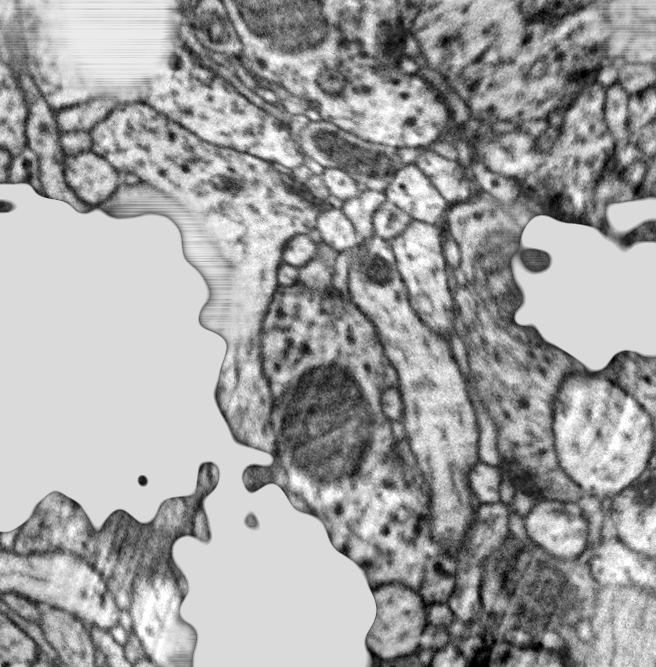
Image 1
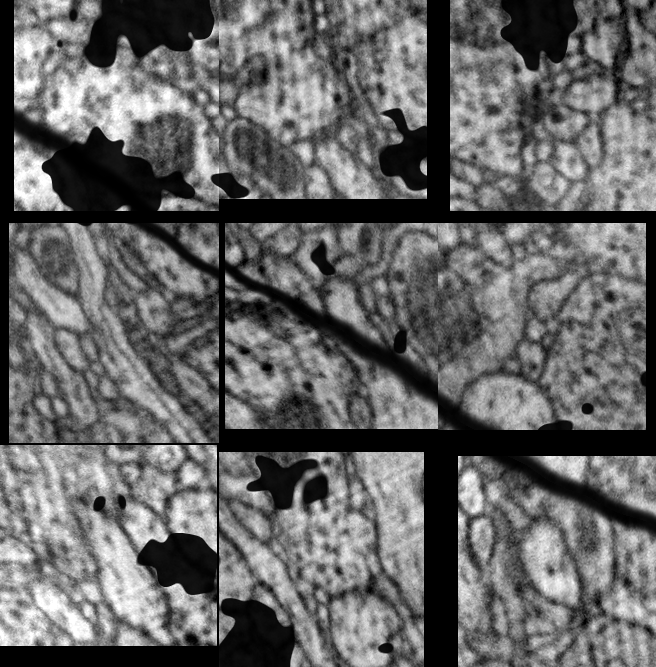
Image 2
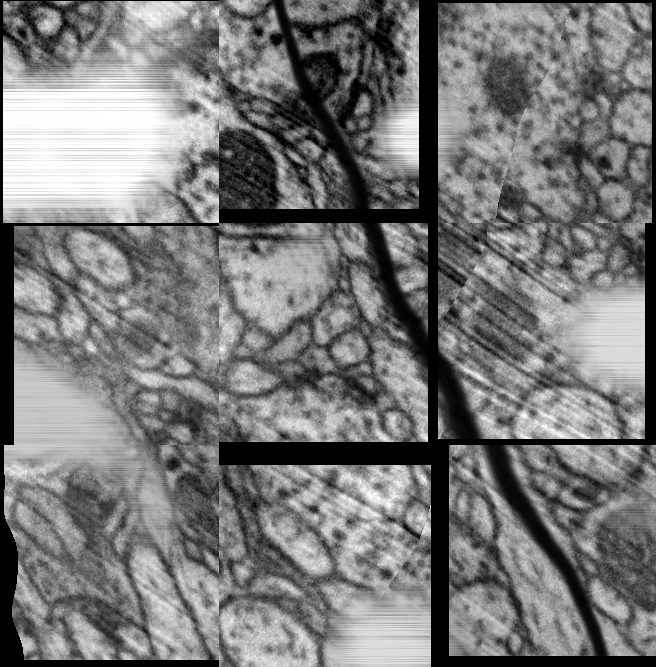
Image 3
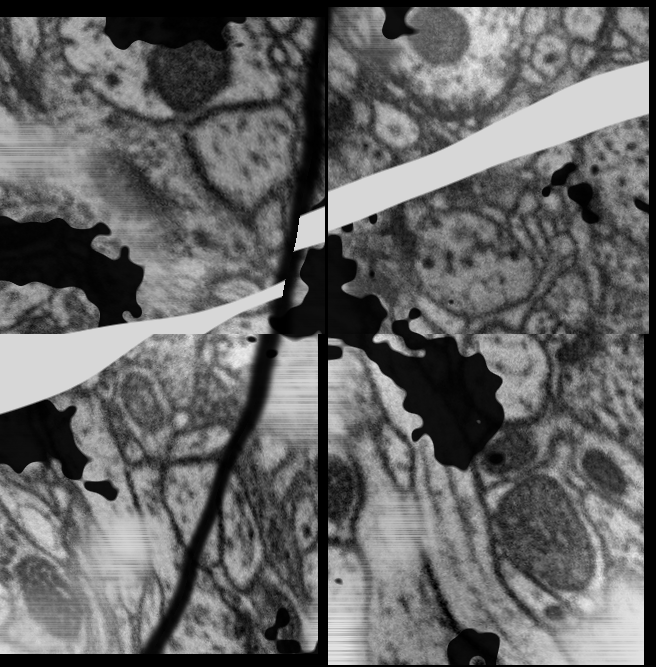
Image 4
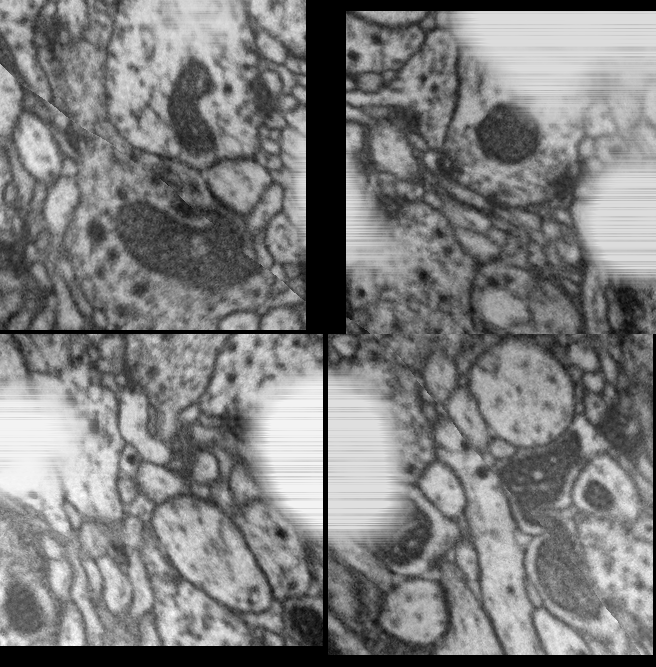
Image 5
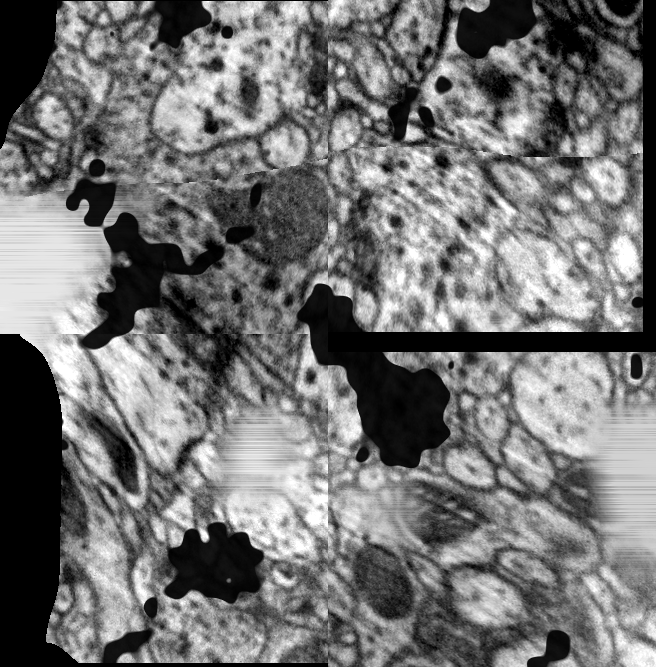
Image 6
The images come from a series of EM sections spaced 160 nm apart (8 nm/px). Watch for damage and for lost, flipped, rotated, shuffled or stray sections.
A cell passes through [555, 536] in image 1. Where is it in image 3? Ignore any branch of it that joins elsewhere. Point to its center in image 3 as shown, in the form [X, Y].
[604, 597]

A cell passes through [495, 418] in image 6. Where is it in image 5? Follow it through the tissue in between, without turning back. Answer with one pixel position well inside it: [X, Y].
[440, 375]

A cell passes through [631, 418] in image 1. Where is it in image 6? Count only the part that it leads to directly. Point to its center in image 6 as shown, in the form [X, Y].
[562, 389]

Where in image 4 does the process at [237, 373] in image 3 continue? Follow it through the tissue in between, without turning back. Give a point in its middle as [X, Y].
[238, 291]

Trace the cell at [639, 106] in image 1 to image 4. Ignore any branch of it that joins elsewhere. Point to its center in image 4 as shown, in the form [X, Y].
[556, 161]

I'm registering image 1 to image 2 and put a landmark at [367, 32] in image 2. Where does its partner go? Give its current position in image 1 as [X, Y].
[460, 48]

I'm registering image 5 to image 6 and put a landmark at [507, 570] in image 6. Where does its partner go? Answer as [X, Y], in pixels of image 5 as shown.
[460, 577]

